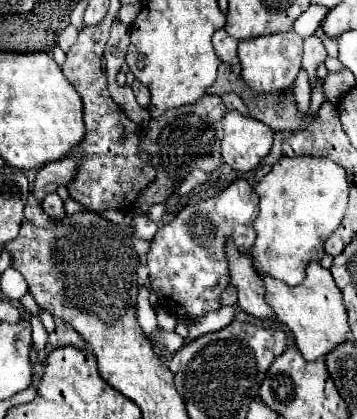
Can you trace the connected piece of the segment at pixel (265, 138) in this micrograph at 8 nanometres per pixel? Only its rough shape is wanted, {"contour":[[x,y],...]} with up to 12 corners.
{"contour":[[239,112],[221,118],[223,160],[251,172],[269,154],[273,132]]}

